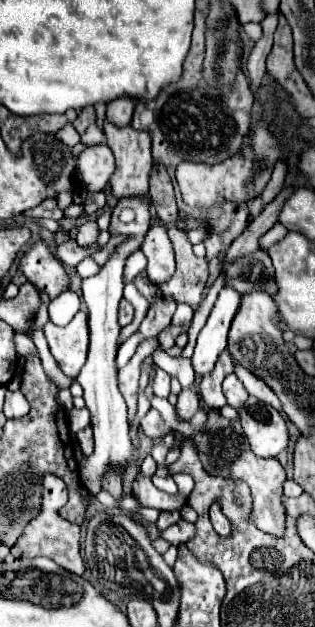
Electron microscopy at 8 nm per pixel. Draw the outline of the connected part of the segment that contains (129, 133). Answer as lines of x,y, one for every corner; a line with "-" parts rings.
105,122
105,136
107,136
107,146
111,148
115,156
115,174
111,176
111,188
113,196
117,200
121,198
137,198
137,196
147,196
149,198
149,172
153,168
153,158
151,158
151,138
147,132
137,132
131,126
129,128
113,128
113,124

